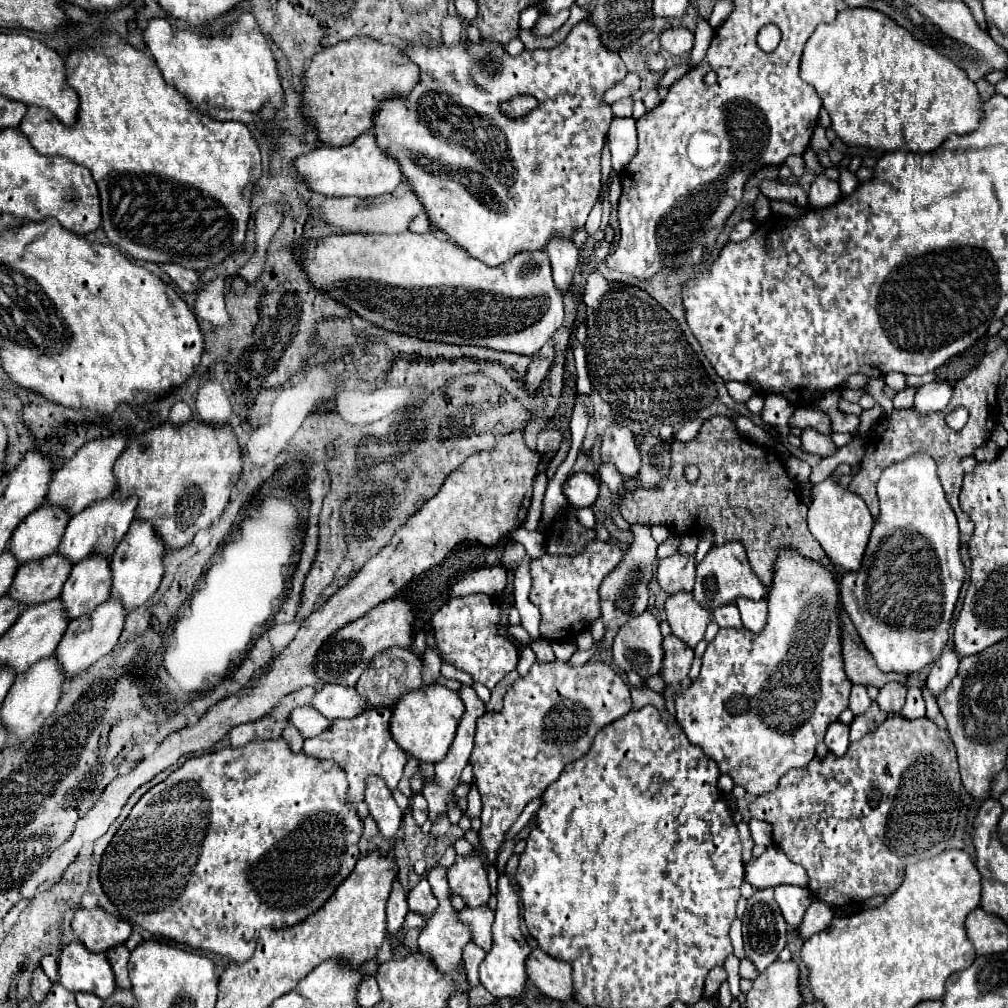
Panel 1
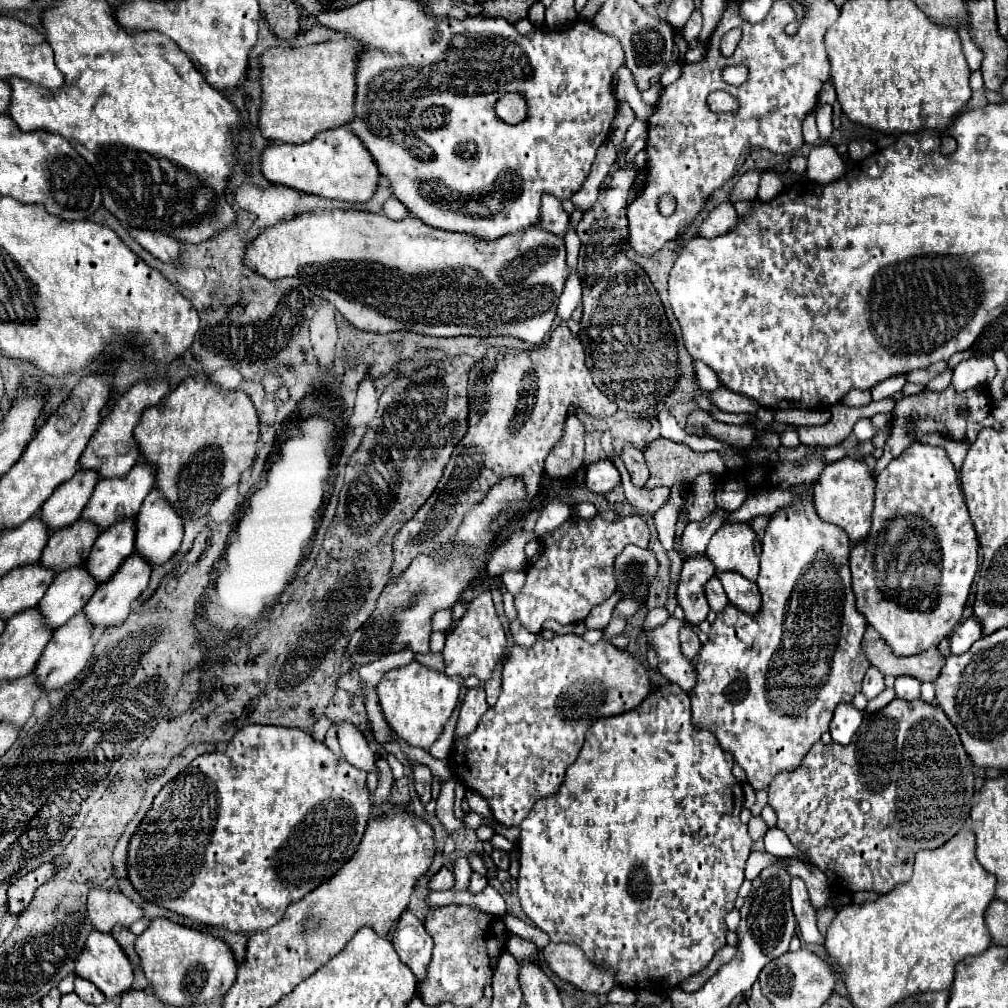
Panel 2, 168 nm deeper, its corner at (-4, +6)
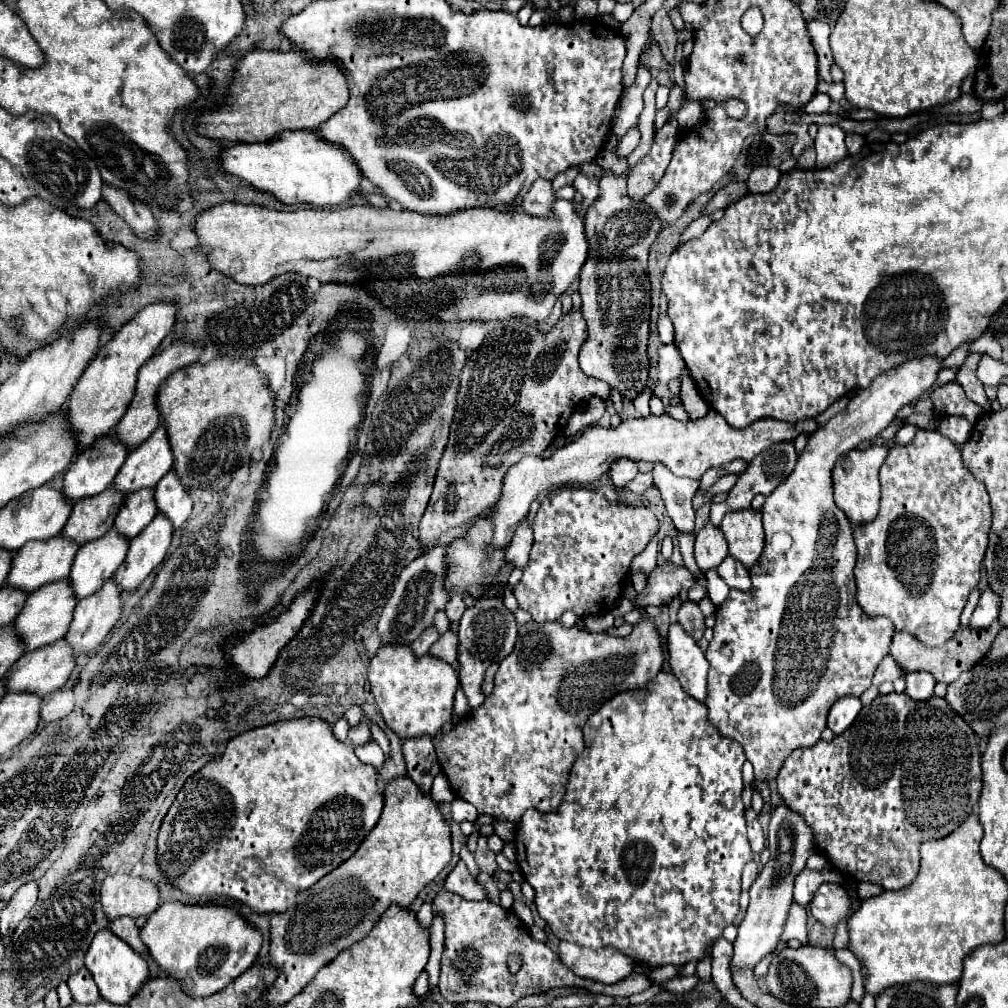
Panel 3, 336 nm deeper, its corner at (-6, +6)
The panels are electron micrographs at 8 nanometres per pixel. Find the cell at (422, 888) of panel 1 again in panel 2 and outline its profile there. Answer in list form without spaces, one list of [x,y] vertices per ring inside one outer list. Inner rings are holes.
[[[453,861],[445,863],[431,879],[429,879],[429,889],[431,891],[445,891],[453,885]]]

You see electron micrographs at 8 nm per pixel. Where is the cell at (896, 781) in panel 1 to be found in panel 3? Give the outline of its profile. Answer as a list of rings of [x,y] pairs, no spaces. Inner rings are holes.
[[[889,693],[889,695],[879,695],[875,697],[869,705],[861,709],[857,715],[855,723],[843,731],[841,735],[835,735],[831,743],[827,741],[817,741],[813,747],[803,747],[795,749],[783,763],[779,775],[777,775],[777,789],[781,799],[795,809],[813,829],[815,841],[827,861],[837,867],[845,877],[855,879],[855,881],[865,881],[865,883],[877,883],[883,889],[903,889],[909,885],[917,873],[919,873],[919,845],[927,839],[939,839],[949,833],[953,833],[973,811],[973,807],[979,801],[981,795],[981,751],[977,743],[977,735],[973,729],[949,707],[945,697],[929,697],[925,701],[915,701],[905,693]]]

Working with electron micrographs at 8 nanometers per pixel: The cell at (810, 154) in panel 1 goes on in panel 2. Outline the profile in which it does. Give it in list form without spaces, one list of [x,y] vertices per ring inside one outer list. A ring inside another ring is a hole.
[[[817,107],[807,115],[807,119],[803,121],[803,139],[807,145],[815,145],[819,135],[817,135],[817,125],[815,125],[815,111]]]

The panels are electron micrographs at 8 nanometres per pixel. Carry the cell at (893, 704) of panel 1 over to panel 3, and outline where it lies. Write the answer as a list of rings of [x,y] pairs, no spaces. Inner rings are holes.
[[[915,671],[915,673],[907,673],[907,689],[905,693],[913,699],[927,699],[933,695],[933,687],[935,687],[935,677],[927,671]]]

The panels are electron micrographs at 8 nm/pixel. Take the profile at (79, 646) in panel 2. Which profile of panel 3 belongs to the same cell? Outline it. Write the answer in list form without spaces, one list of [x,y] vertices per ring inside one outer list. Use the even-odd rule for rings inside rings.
[[[107,579],[99,591],[77,603],[65,639],[79,657],[99,647],[111,633],[121,619],[121,603],[121,589],[113,579]]]

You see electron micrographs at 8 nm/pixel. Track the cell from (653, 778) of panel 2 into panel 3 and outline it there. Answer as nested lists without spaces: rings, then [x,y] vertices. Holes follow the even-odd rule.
[[[667,671],[657,673],[657,677],[651,683],[647,683],[645,689],[623,691],[613,699],[609,699],[583,725],[583,739],[585,739],[585,749],[571,767],[569,785],[561,805],[551,813],[527,809],[517,825],[517,835],[515,835],[517,865],[521,867],[525,879],[535,889],[535,907],[539,915],[549,923],[551,931],[563,941],[571,941],[589,949],[611,945],[623,951],[625,955],[629,955],[633,961],[645,963],[649,967],[661,967],[667,963],[685,965],[689,961],[699,961],[707,957],[705,947],[715,939],[719,939],[723,929],[731,925],[735,915],[739,913],[741,871],[749,861],[753,861],[753,853],[747,841],[745,807],[741,801],[741,791],[743,791],[741,767],[747,761],[743,747],[735,739],[723,737],[719,729],[713,727],[711,721],[707,719],[707,707],[691,699],[691,695],[687,695],[681,689],[677,677]]]

